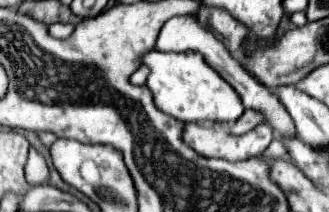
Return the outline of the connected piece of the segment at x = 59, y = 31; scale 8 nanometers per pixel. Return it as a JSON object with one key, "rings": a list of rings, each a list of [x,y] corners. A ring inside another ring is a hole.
{"rings":[[[54,23],[50,25],[50,35],[56,39],[66,39],[68,35],[72,35],[74,25],[72,23]]]}

